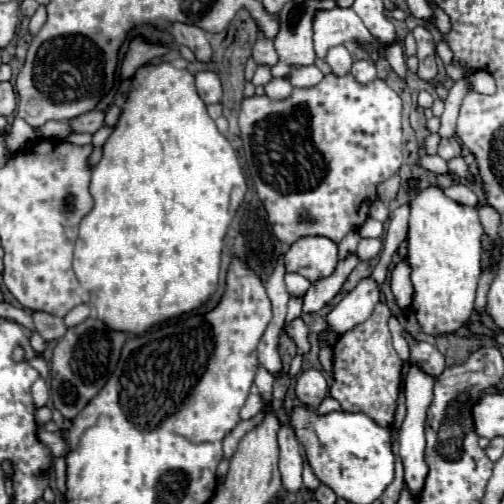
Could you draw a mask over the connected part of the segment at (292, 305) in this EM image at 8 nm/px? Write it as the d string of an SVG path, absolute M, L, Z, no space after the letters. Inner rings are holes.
M300 296L300 298L290 298L290 302L288 302L288 316L286 316L286 322L290 322L290 320L302 316L302 304L304 304L302 300L304 300L302 296Z

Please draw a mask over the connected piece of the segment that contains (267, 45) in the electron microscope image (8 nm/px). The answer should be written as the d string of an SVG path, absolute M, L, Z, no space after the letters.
M258 38L256 46L254 46L252 58L254 58L254 62L256 62L258 66L260 66L260 64L274 66L274 64L278 64L278 60L280 60L278 52L276 52L274 46L272 46L272 40L268 40L268 38Z

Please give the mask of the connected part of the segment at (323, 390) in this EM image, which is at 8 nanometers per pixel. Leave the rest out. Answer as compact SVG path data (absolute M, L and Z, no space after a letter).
M304 370L296 380L296 396L308 408L318 408L318 404L328 396L328 384L320 370Z

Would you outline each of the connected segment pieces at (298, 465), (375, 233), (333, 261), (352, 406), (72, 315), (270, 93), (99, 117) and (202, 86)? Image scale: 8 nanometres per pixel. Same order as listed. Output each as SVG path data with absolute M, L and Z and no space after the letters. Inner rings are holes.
M282 424L278 432L278 446L280 446L280 474L282 486L286 492L298 492L302 488L302 456L300 456L300 442L292 424Z
M366 220L366 224L360 228L360 236L362 238L380 238L384 232L384 224L378 220Z
M304 236L288 248L284 262L286 272L302 274L314 282L334 272L338 264L338 244L326 236Z
M378 304L374 314L356 328L348 330L344 336L338 338L334 344L334 384L330 386L330 396L340 402L342 412L364 412L376 424L390 426L396 410L398 388L402 380L402 360L396 354L388 330L388 320L392 312L386 304Z
M80 304L80 306L72 308L64 320L66 320L66 326L76 326L76 324L84 322L88 316L90 316L90 306L88 304Z
M272 78L266 86L264 86L264 92L268 98L272 100L282 100L284 96L290 96L292 92L292 84L288 78Z
M98 110L80 114L72 120L68 120L70 132L86 132L86 134L94 134L96 130L102 128L102 124L104 124L104 112L98 112Z
M210 70L198 72L196 74L196 88L198 88L200 98L206 104L214 104L214 102L222 100L222 82L216 72L210 72Z

